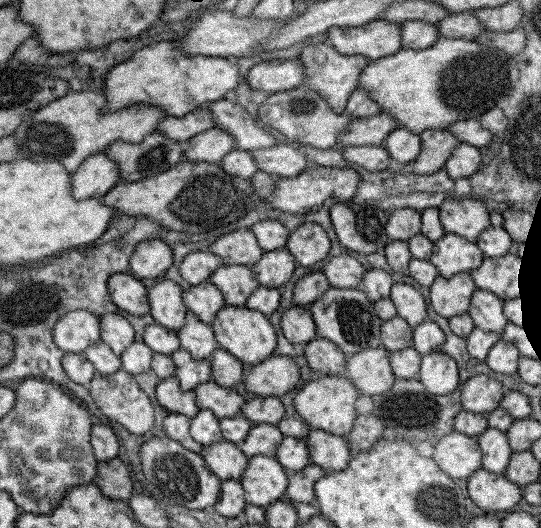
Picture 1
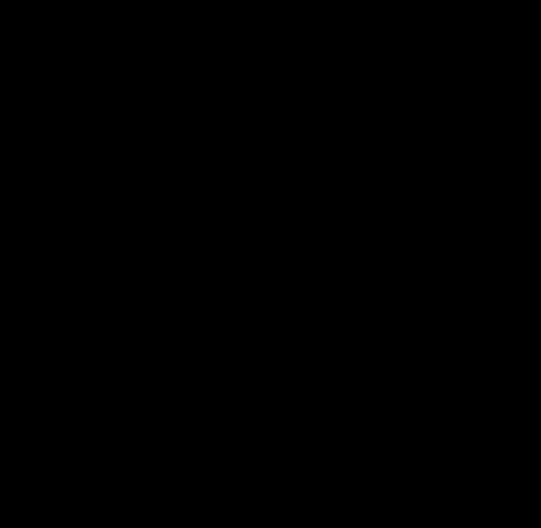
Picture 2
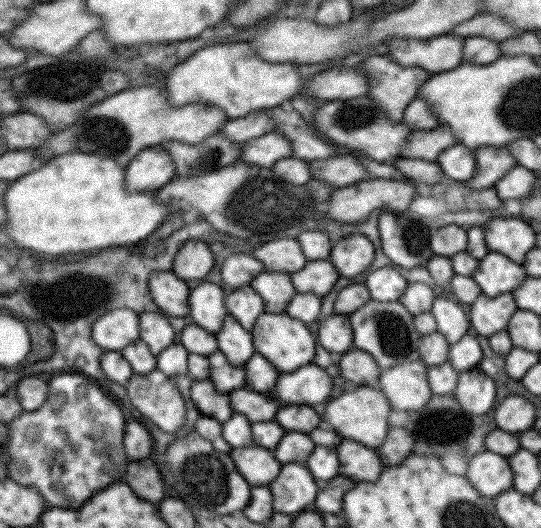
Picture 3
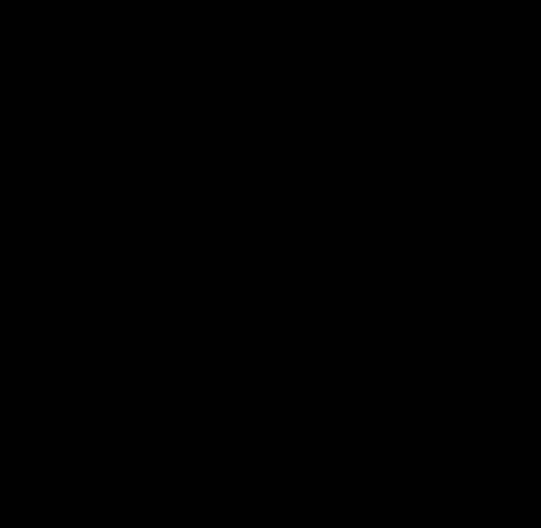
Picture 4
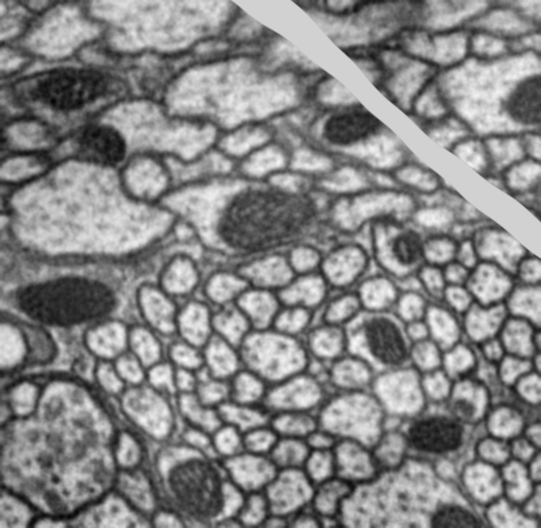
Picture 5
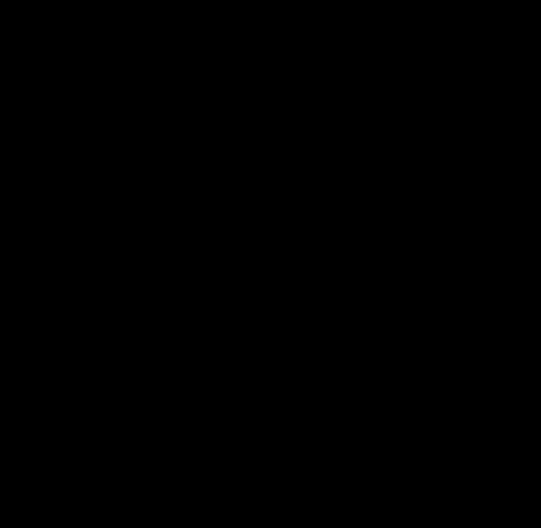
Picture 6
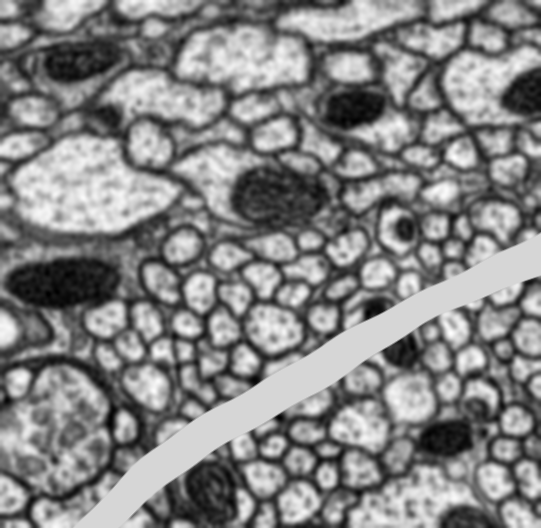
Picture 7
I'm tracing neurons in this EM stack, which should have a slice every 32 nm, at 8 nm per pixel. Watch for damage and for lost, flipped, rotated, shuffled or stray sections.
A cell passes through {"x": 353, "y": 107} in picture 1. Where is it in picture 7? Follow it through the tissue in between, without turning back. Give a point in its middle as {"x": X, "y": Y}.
{"x": 427, "y": 97}

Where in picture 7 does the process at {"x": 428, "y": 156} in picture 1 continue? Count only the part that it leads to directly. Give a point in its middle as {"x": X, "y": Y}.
{"x": 495, "y": 142}

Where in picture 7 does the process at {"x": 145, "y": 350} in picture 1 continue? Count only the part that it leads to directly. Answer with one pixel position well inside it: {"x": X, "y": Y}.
{"x": 161, "y": 352}

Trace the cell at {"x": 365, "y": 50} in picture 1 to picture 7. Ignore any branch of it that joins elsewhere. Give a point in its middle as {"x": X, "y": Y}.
{"x": 436, "y": 42}

